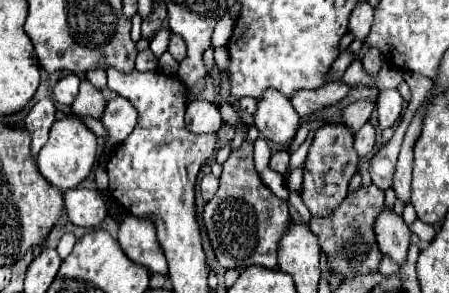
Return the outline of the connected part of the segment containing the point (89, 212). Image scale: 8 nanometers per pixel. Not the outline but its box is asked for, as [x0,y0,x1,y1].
[64,189,106,227]

